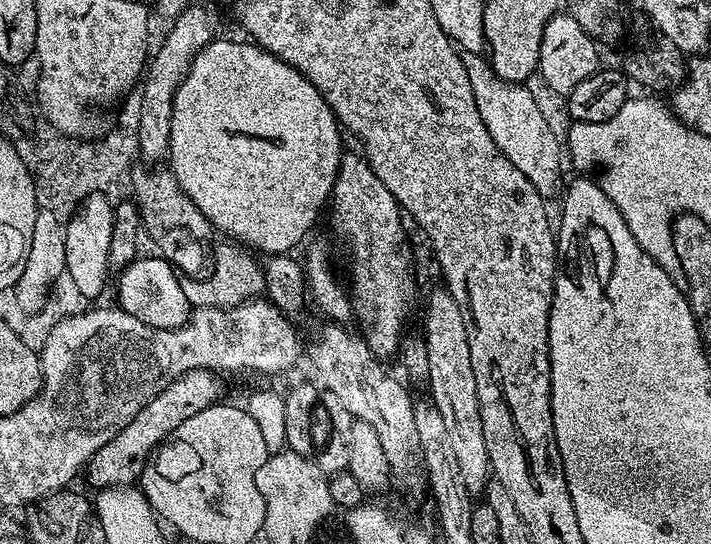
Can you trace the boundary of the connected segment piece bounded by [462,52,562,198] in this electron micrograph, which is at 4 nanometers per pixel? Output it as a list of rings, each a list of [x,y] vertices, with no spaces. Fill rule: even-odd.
[[[464,52],[462,66],[466,66],[466,70],[470,74],[470,90],[474,90],[474,102],[478,106],[478,114],[482,114],[482,122],[486,122],[486,130],[490,130],[490,138],[494,138],[498,150],[502,150],[502,154],[506,154],[506,158],[510,158],[510,162],[514,162],[514,166],[518,166],[518,170],[522,170],[522,174],[526,174],[526,178],[530,178],[530,186],[534,186],[534,190],[538,190],[540,196],[559,197],[562,192],[562,180],[560,184],[562,140],[550,130],[549,123],[538,110],[530,90],[524,84],[511,84],[508,80],[498,78],[492,70],[492,65],[481,53]]]

